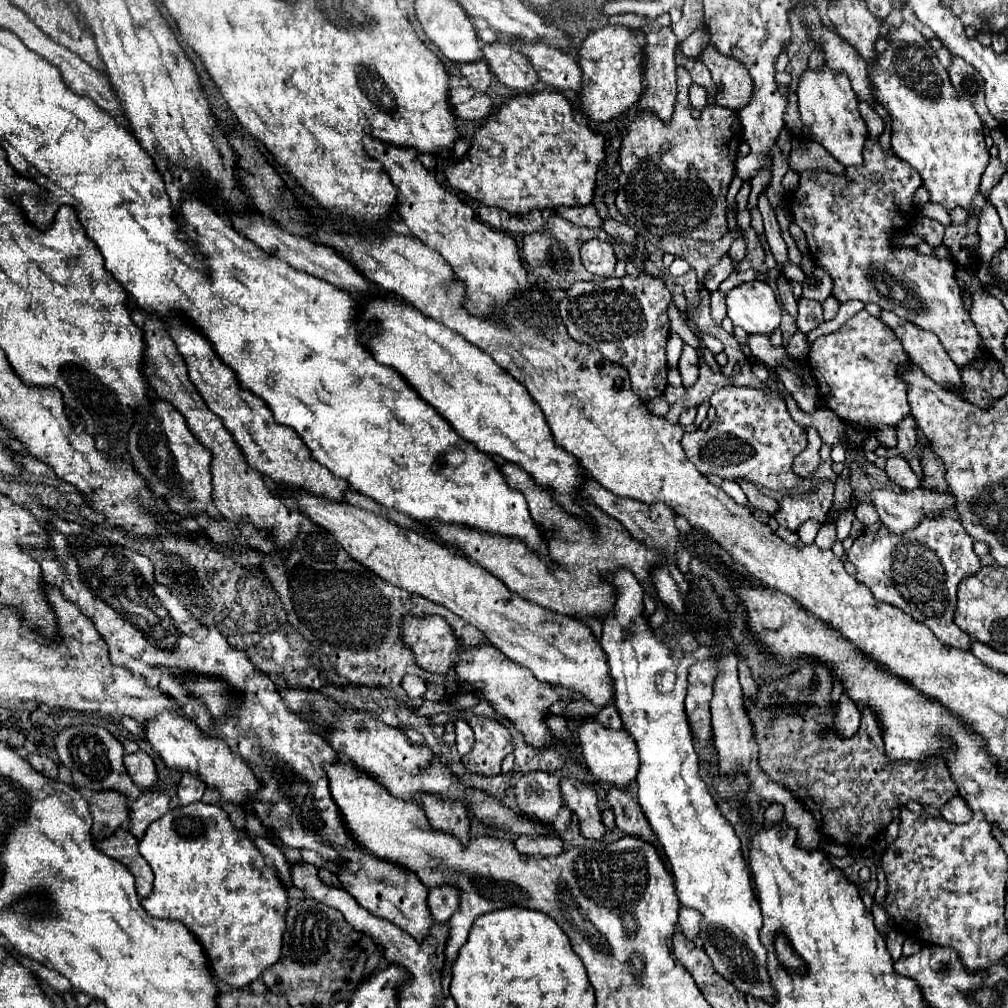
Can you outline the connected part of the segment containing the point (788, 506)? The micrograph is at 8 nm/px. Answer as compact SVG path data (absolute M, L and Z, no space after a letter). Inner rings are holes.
M821 482L817 490L785 496L777 504L779 508L775 520L779 522L779 526L797 532L805 520L817 520L823 524L829 520L833 508L833 484Z

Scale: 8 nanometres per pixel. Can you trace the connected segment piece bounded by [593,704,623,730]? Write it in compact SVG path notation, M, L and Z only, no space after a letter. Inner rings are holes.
M609 704L609 706L605 706L603 710L599 710L595 716L593 716L599 724L603 724L605 728L613 728L613 730L619 730L623 724L621 724L621 720L619 720L619 712L617 712L617 708L613 706L613 704Z

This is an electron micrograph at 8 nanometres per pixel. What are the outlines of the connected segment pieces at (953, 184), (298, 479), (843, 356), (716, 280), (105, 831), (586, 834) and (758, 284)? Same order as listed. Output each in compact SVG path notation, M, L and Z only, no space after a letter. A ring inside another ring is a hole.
M901 24L899 28L887 28L883 36L887 38L889 46L883 54L879 54L879 60L867 66L867 72L869 72L875 100L879 100L879 104L893 118L891 148L895 156L911 164L921 174L923 186L927 186L931 194L931 202L937 202L947 210L953 210L955 206L963 206L967 212L979 216L979 208L987 204L987 198L979 194L979 180L989 162L981 118L977 116L973 104L961 98L957 90L951 86L947 70L939 64L935 52L931 50L931 46L927 44L927 40L921 36L917 28L913 28L911 24Z
M171 318L169 322L171 338L177 344L177 350L187 362L189 378L195 384L197 392L205 400L207 408L221 418L223 426L233 434L235 442L243 450L247 464L251 468L257 468L263 476L271 478L275 484L287 484L287 488L303 488L309 492L315 492L323 498L341 502L343 494L347 490L347 482L335 478L327 468L323 468L319 462L311 458L311 452L305 444L301 444L299 436L287 426L275 424L271 410L263 404L263 400L255 394L249 394L239 386L235 380L235 374L227 370L227 366L215 356L215 350L205 340L203 334L199 334L195 328L183 324L179 318Z
M865 310L855 314L837 332L817 338L811 346L811 370L813 370L813 376L819 386L819 394L823 396L825 404L843 420L863 426L863 428L873 428L873 426L881 426L881 424L895 426L901 418L909 416L907 396L905 396L907 388L903 388L903 384L899 384L899 378L895 376L895 372L891 372L891 360L907 360L907 354L903 354L903 348L895 340L895 336L891 336L891 332L887 332L887 326L881 320L877 320L875 316L867 314Z
M723 256L721 262L717 266L713 266L711 270L707 270L707 274L703 276L703 288L707 292L715 292L719 288L719 284L733 272L733 262L729 256Z
M93 792L89 812L93 818L91 834L95 840L111 836L119 826L123 826L125 820L129 820L127 798L119 792Z
M561 780L561 788L567 796L567 806L579 820L581 836L593 842L601 842L607 828L601 820L601 808L595 792L577 780Z
M763 280L735 286L727 294L727 316L733 326L741 326L747 334L769 336L781 322L781 306L775 292Z

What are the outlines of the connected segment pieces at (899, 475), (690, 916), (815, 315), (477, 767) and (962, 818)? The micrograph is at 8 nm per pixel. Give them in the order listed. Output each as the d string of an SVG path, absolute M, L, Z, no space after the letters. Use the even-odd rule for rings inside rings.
M901 456L889 458L887 464L885 464L885 472L903 490L915 490L915 488L921 486L921 480L917 478L917 474L911 470L909 462L905 458L901 458Z
M681 908L679 910L679 924L681 924L683 934L689 940L693 940L699 932L699 912L691 912L689 908Z
M801 298L799 300L799 316L797 316L797 328L799 332L807 334L809 330L817 328L823 322L823 310L821 304L815 300Z
M477 720L471 724L475 732L475 746L463 756L463 766L473 774L497 776L501 760L513 752L513 740L507 728L497 720Z
M959 796L951 798L939 812L941 812L941 818L945 818L947 822L953 822L953 824L965 824L973 816L971 808L967 808L967 804L963 804L963 800L959 800Z

